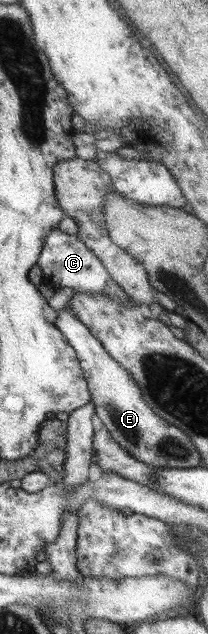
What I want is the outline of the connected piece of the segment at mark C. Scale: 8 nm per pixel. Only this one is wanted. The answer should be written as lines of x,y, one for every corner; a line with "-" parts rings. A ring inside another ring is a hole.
55,227
47,233
43,249
37,260
41,268
45,283
55,291
63,287
71,287
74,293
105,293
115,299
119,305
129,305
129,296
121,286
117,285
109,275
103,262
76,235
71,235
-
127,301
127,302
125,302

